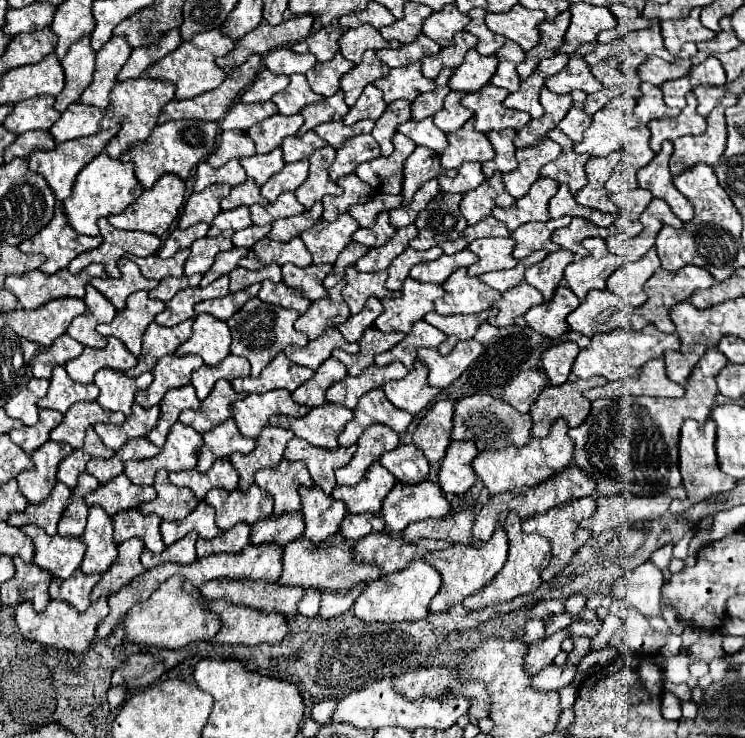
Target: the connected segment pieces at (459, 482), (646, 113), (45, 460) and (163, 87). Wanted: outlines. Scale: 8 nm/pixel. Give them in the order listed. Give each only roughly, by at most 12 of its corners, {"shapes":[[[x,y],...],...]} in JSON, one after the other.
{"shapes":[[[453,441],[439,469],[445,493],[475,485],[473,443]],[[641,83],[641,97],[635,119],[653,119],[677,117],[680,109],[663,103],[661,89]],[[47,441],[17,475],[29,503],[49,497],[59,463],[71,447]],[[117,83],[101,129],[121,123],[105,153],[119,159],[147,141],[175,85]]]}

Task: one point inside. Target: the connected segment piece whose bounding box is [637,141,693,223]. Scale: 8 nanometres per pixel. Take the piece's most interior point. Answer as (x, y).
(656, 178)

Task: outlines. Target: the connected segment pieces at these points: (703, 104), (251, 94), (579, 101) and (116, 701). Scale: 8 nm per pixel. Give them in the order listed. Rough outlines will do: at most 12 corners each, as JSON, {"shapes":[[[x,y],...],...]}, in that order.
{"shapes":[[[707,85],[693,89],[699,107],[697,113],[707,117],[723,99],[719,87]],[[265,67],[241,95],[243,103],[265,103],[285,91],[289,77]],[[573,91],[573,107],[557,125],[573,143],[583,139],[591,117],[583,91]],[[111,687],[107,693],[111,709],[125,701],[125,687]]]}

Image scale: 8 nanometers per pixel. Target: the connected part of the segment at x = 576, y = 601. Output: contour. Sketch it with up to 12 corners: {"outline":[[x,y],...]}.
{"outline":[[572,593],[565,601],[565,608],[571,616],[585,608],[585,594]]}

